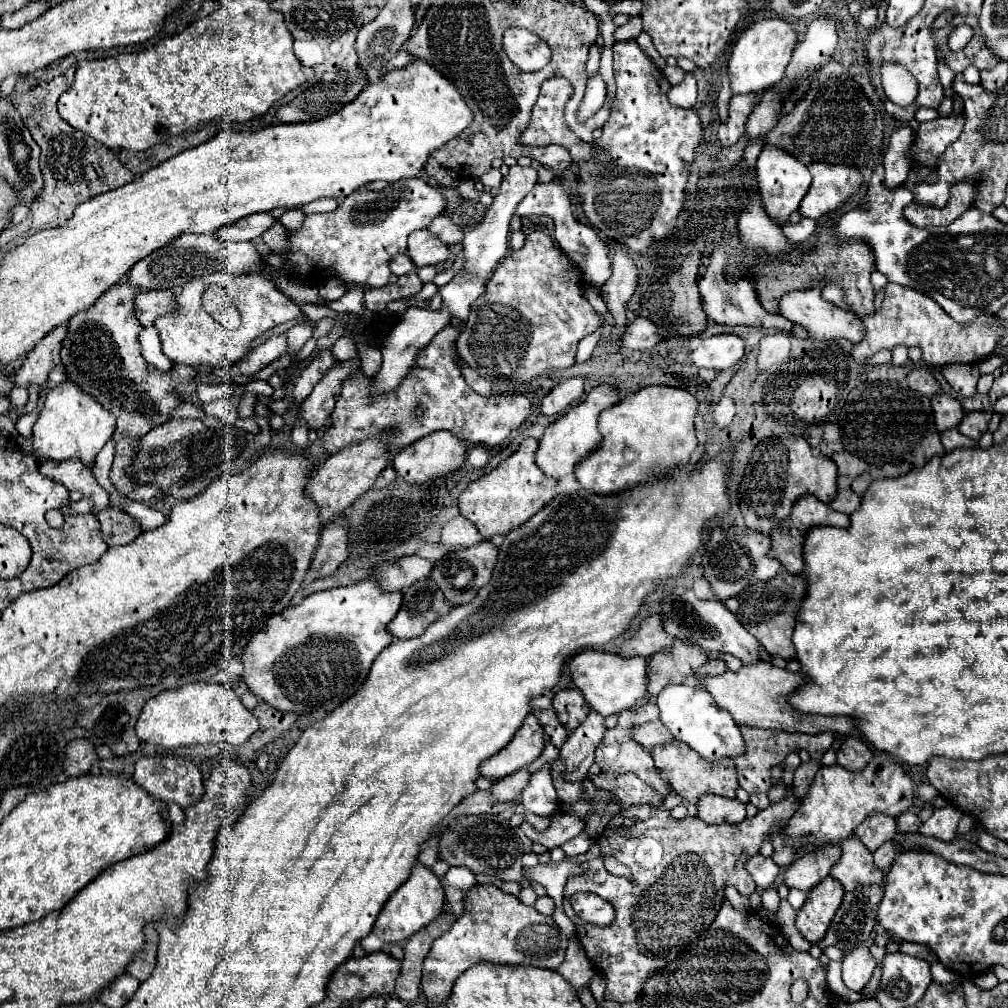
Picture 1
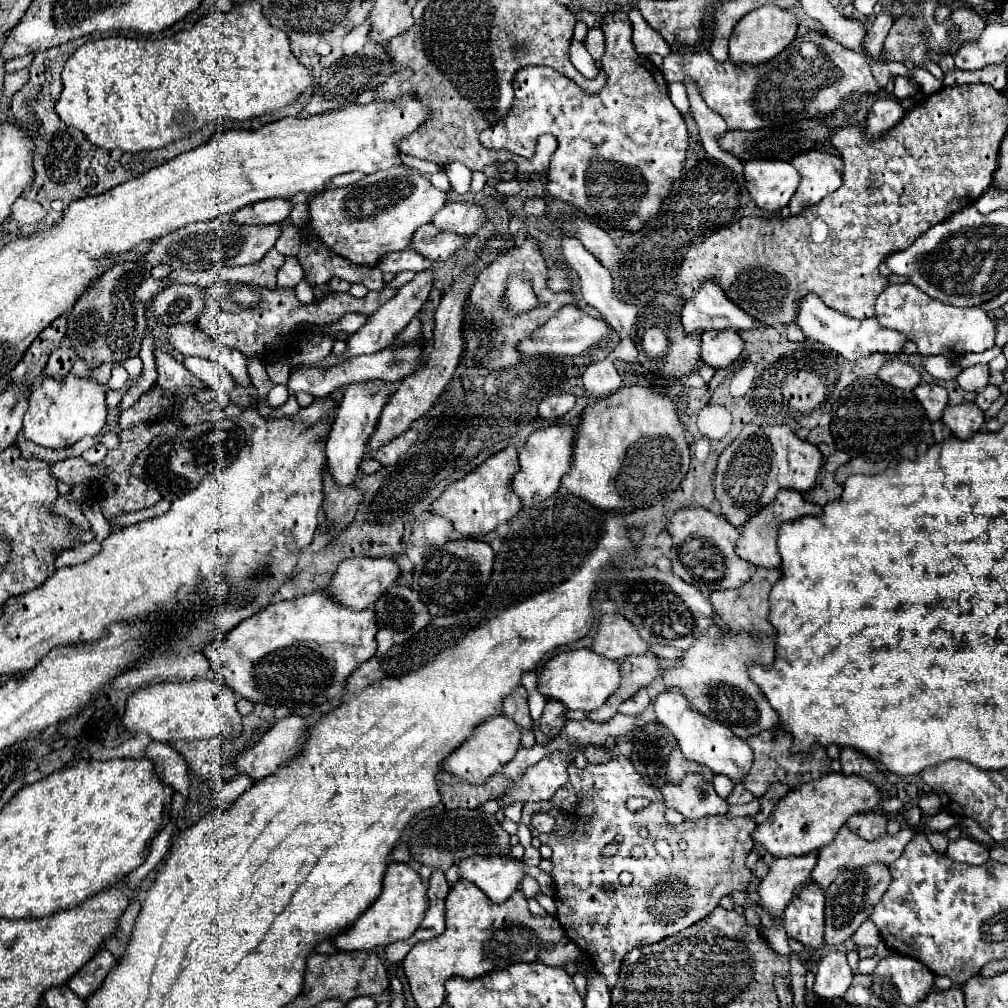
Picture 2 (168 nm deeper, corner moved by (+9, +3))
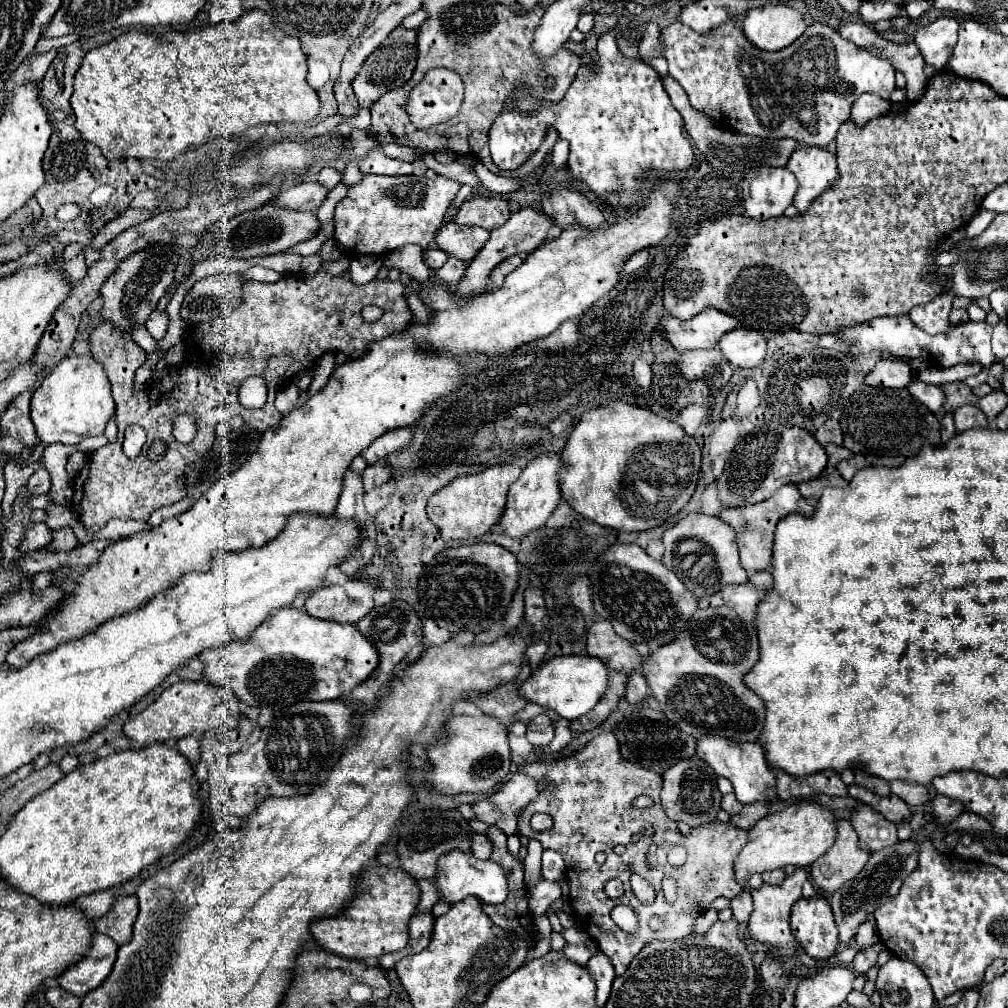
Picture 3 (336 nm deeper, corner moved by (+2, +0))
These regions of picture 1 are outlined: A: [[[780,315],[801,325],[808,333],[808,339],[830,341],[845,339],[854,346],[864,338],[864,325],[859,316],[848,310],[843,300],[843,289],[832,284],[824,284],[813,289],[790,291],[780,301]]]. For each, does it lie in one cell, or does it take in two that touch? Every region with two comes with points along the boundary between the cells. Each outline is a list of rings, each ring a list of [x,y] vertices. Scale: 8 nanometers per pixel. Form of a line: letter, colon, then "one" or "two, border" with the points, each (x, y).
A: two, border (821, 286), (821, 295), (825, 299), (847, 310)

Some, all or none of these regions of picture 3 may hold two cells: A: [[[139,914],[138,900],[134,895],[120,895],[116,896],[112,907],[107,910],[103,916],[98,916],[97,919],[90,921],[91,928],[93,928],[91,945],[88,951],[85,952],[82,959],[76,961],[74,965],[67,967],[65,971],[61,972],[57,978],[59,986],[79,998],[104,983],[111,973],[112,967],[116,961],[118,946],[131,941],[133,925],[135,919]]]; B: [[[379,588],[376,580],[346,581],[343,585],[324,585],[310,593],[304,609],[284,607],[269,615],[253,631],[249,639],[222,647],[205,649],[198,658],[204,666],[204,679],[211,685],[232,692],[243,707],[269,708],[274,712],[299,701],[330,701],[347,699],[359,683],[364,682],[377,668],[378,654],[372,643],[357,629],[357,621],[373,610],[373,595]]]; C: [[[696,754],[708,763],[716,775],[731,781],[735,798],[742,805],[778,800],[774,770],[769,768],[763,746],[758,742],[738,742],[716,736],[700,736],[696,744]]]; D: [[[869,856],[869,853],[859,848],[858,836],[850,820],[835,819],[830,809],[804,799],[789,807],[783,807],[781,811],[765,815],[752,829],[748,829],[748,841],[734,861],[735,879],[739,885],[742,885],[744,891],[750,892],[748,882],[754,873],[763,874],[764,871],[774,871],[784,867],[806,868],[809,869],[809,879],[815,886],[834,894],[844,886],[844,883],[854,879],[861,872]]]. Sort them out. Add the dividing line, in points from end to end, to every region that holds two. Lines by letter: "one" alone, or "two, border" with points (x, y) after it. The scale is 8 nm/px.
A: two, border (93, 931), (107, 934), (118, 945)
B: two, border (304, 609), (308, 614), (316, 618), (355, 624)
C: one
D: two, border (836, 819), (834, 823), (836, 835), (832, 845), (809, 868)

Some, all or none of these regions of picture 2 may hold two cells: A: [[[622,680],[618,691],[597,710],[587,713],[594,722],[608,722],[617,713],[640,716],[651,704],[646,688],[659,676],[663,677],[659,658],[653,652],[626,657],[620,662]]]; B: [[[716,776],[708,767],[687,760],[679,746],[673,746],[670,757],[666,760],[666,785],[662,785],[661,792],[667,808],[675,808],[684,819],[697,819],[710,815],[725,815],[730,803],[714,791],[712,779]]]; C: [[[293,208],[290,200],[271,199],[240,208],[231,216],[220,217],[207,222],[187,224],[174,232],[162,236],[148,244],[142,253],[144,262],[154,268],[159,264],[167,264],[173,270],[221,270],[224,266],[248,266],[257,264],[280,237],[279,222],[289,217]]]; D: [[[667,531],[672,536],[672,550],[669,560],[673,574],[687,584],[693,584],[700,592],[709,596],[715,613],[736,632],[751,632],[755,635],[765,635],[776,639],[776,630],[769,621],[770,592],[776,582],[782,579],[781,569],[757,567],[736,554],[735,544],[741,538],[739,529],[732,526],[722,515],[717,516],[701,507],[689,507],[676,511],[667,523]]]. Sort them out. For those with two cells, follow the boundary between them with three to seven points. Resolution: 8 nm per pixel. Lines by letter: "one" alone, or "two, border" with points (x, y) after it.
A: two, border (645, 689), (642, 688), (628, 697), (618, 707), (618, 712)
B: two, border (667, 783), (677, 783), (690, 772), (699, 773), (710, 783)
C: two, border (227, 217), (235, 223), (246, 225), (278, 223)
D: two, border (757, 567), (749, 578), (739, 586), (717, 589), (708, 595)

